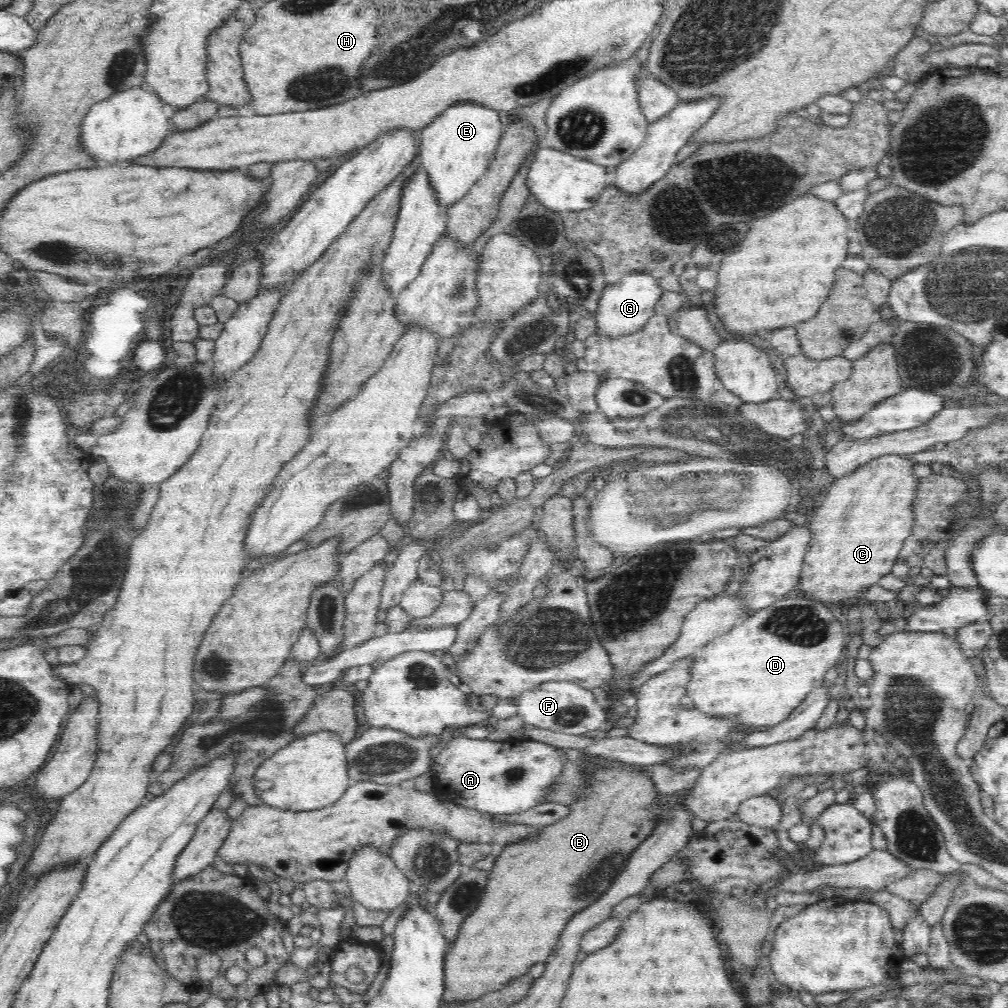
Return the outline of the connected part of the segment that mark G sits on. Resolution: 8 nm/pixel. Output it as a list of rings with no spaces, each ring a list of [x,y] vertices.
[[[633,272],[613,281],[602,291],[598,310],[591,315],[597,322],[597,335],[607,338],[622,338],[642,330],[655,315],[655,306],[662,296],[659,279],[643,272]]]

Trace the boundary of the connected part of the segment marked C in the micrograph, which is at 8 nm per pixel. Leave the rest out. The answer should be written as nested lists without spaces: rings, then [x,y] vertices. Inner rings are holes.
[[[885,454],[862,464],[855,472],[836,479],[827,486],[821,495],[821,503],[810,519],[812,538],[804,556],[802,578],[797,586],[798,590],[804,592],[804,597],[837,608],[848,597],[868,590],[869,586],[878,584],[882,576],[890,574],[916,518],[912,511],[919,482],[914,475],[916,464],[910,459],[910,455]]]

